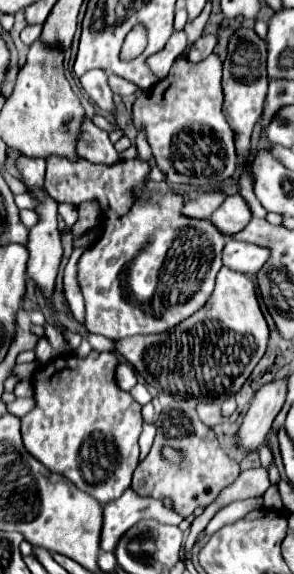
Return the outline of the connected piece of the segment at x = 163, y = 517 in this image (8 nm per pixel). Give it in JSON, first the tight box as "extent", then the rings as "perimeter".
{"extent":[101,489,183,552],"perimeter":[[[127,489],[117,501],[111,501],[103,507],[101,549],[113,552],[119,539],[143,519],[153,519],[163,525],[179,525],[183,521],[181,515],[165,507],[161,501],[149,501],[149,497],[135,497],[133,489]]]}

